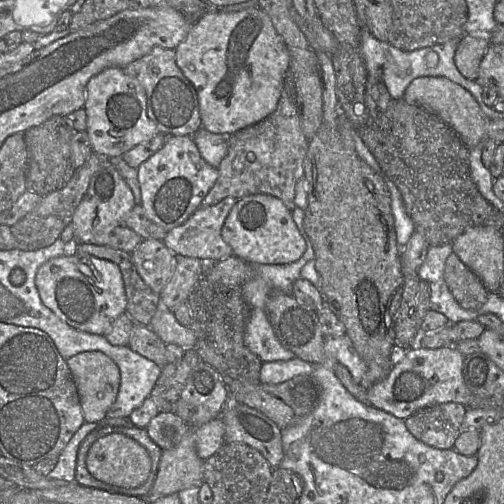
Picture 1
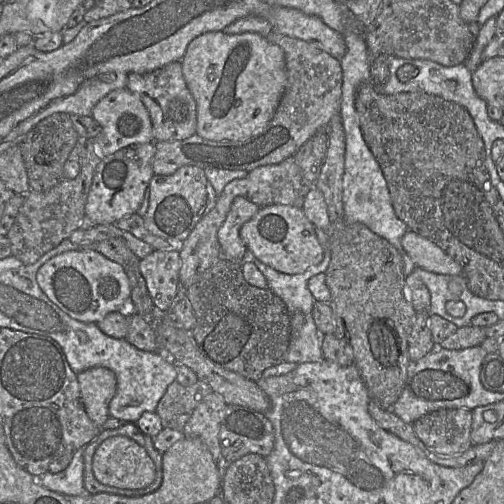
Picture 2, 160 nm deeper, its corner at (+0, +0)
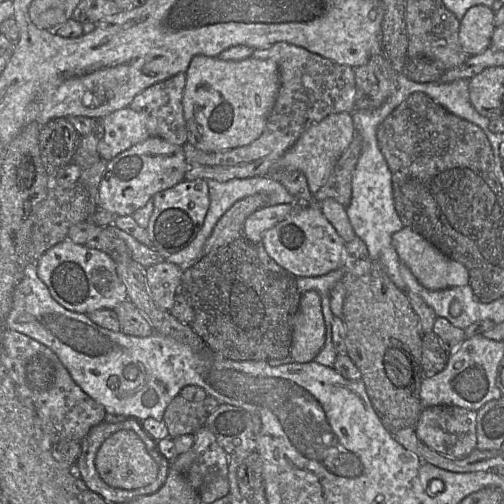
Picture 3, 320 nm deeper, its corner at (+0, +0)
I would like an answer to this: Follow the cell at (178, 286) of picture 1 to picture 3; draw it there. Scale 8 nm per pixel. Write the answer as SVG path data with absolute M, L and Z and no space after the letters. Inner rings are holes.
M254 194L235 202L216 223L204 245L204 254L210 253L243 236L244 223L257 209L267 206L265 194Z

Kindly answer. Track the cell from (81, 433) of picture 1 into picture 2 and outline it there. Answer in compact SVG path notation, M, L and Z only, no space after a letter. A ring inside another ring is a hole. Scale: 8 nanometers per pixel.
M83 448L78 449L74 452L73 458L70 464L61 472L51 473L48 470L41 474L40 476L34 476L38 478L38 483L43 487L60 493L64 496L78 496L86 492L84 487L84 458L83 458Z

